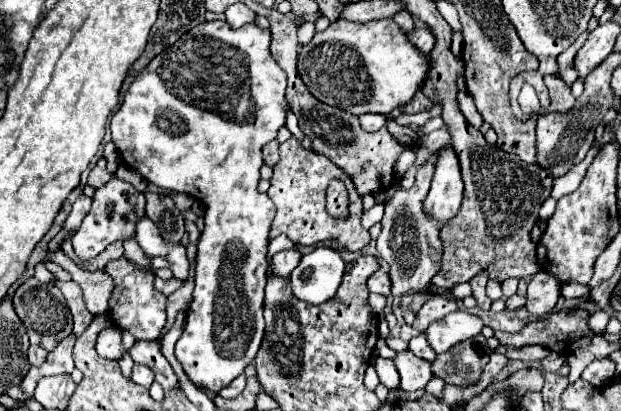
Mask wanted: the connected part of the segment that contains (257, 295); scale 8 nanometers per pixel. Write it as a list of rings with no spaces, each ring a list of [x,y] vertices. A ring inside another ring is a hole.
[[[225,20],[203,22],[147,64],[111,118],[113,142],[127,168],[137,170],[147,182],[159,188],[189,194],[207,208],[205,228],[197,244],[193,302],[187,310],[185,330],[175,344],[175,356],[189,380],[211,392],[219,392],[233,378],[243,374],[245,366],[253,362],[265,330],[263,304],[269,278],[267,244],[275,206],[267,194],[257,190],[257,184],[259,168],[263,166],[261,148],[275,140],[277,130],[285,126],[285,114],[289,110],[285,100],[287,76],[275,64],[269,44],[271,32],[257,24],[245,24],[233,30]],[[231,268],[239,268],[239,272],[231,274]],[[231,284],[243,284],[243,294],[231,290]]]

